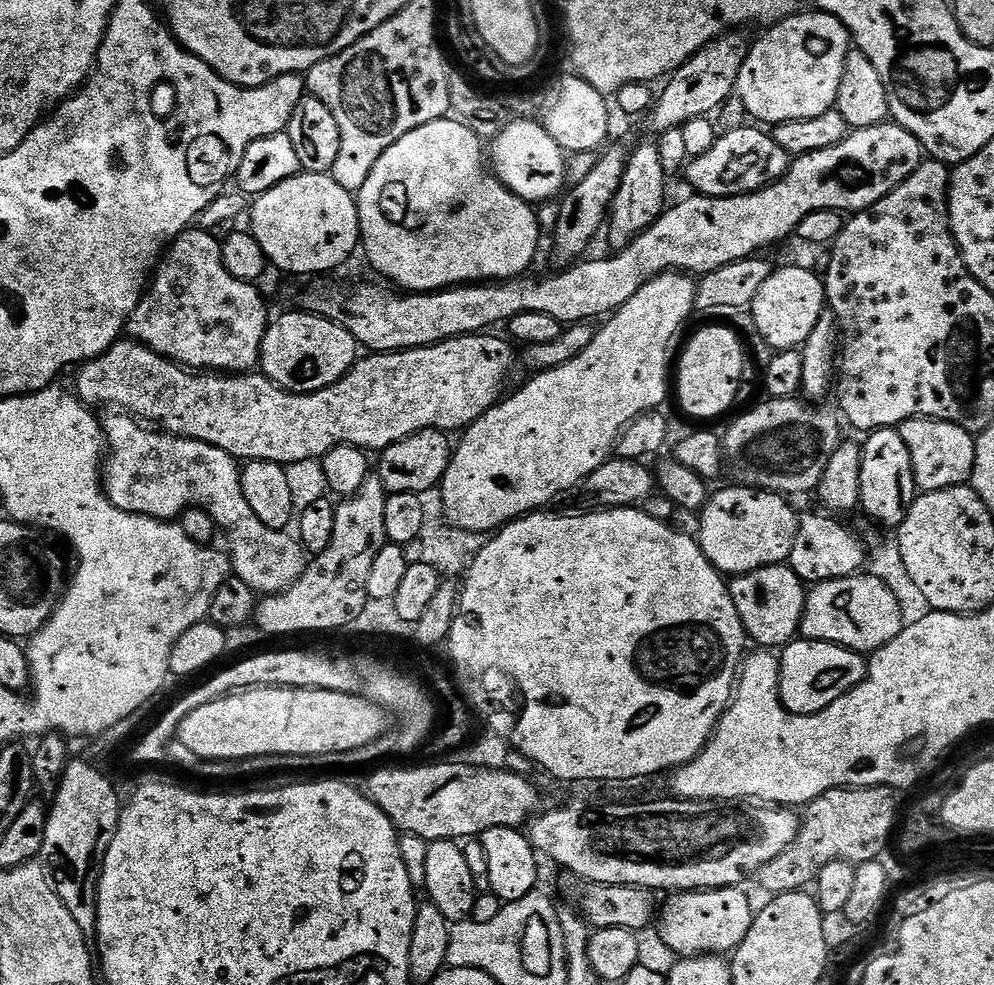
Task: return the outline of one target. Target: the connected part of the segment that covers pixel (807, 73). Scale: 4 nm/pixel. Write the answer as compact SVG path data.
M811 10L812 12L804 12L801 16L797 14L789 15L787 18L773 23L771 27L767 29L768 32L760 41L753 43L748 50L748 56L742 62L741 72L738 74L737 84L735 88L735 95L739 98L740 104L753 116L753 121L759 122L764 126L775 126L782 122L794 122L795 120L801 120L802 118L818 118L818 114L826 114L833 111L836 106L836 99L838 98L838 86L842 82L842 66L846 62L850 51L850 37L846 26L842 26L842 22L838 22L838 18L834 18L828 12L821 12L819 10Z

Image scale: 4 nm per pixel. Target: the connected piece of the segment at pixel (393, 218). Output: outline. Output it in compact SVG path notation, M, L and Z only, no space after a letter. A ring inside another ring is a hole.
M445 118L426 122L426 126L418 126L418 130L410 130L370 170L370 178L366 178L366 186L358 193L358 207L360 209L360 239L362 252L368 255L372 268L381 272L388 280L397 284L397 289L408 294L417 292L438 292L445 288L467 286L477 282L499 282L502 280L515 280L523 277L524 272L536 260L536 251L540 248L540 224L536 221L533 205L527 204L522 198L518 198L511 190L495 176L486 163L486 148L480 137L472 130L464 120L460 118Z

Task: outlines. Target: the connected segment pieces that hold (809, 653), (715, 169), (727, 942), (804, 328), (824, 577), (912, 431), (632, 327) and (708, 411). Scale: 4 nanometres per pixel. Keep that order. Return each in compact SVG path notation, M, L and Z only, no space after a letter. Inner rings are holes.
M797 638L779 656L780 701L793 717L813 716L815 712L822 711L842 698L842 694L854 690L854 686L861 684L868 675L868 665L861 653L825 640Z
M752 127L756 128L721 131L706 154L689 159L686 177L693 193L702 196L741 196L762 190L788 173L790 157L786 149L778 146L778 142L763 127Z
M735 887L671 893L667 901L661 903L656 916L661 942L682 958L735 951L745 940L755 916L754 907L742 891Z
M777 267L772 276L766 278L762 290L758 290L758 298L754 298L750 315L761 338L772 350L799 349L806 338L810 338L825 310L824 281L819 275L815 276L808 268Z
M820 512L800 516L794 550L790 550L790 558L786 561L787 567L792 568L794 574L798 574L798 578L808 586L857 575L863 569L860 567L866 564L863 542L846 525L839 524L835 515Z
M927 416L906 421L899 425L898 431L902 442L906 442L906 450L910 450L916 486L921 493L958 488L971 481L976 461L973 433L957 424L945 420L930 420Z
M663 272L661 276L655 276L649 284L642 286L642 290L638 290L638 294L634 294L634 298L630 298L630 302L626 302L599 325L590 346L586 346L586 350L582 350L582 354L578 354L578 358L570 358L570 362L557 368L551 368L548 372L536 372L533 380L525 388L518 389L512 397L509 395L507 398L501 399L500 403L490 409L485 416L479 416L459 437L459 439L461 438L460 445L458 443L455 445L452 460L448 463L446 474L438 485L443 519L453 529L462 532L492 534L503 528L505 524L511 524L512 521L520 519L521 516L547 509L551 505L548 503L558 499L563 492L568 492L571 488L579 489L583 485L584 479L590 474L594 474L594 470L598 470L598 466L602 466L613 455L616 441L619 440L620 434L627 424L646 412L659 409L660 403L667 398L668 392L670 396L668 347L671 346L672 339L679 334L680 327L687 322L688 315L696 312L696 286L697 281L691 275L682 272Z
M704 328L684 348L680 356L680 377L675 377L674 392L680 395L680 404L688 416L696 420L712 420L732 408L736 395L740 392L740 383L744 380L744 348L740 340L728 328Z

